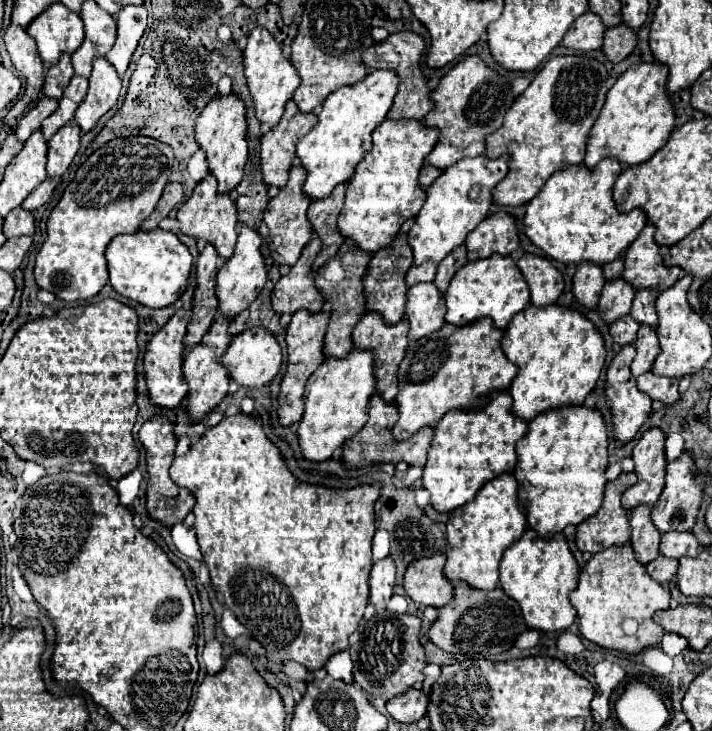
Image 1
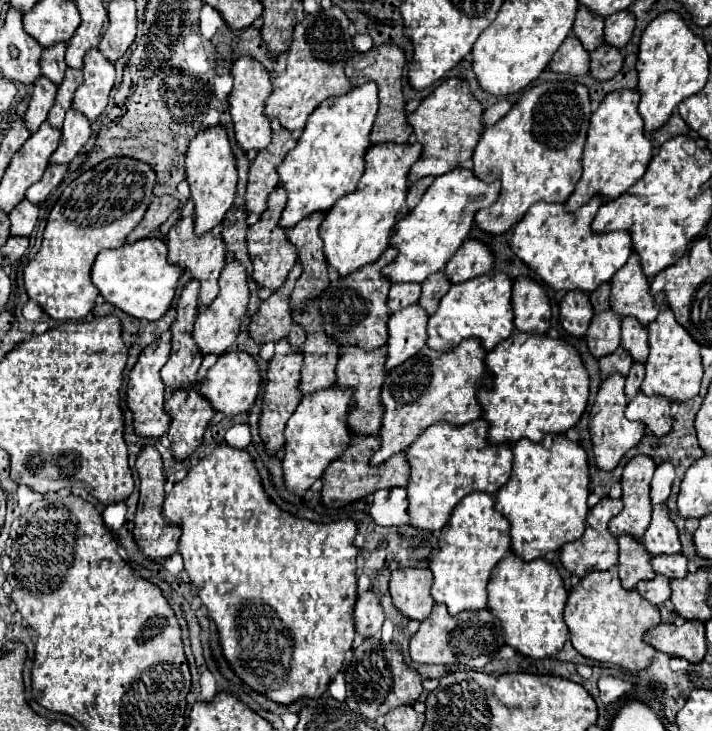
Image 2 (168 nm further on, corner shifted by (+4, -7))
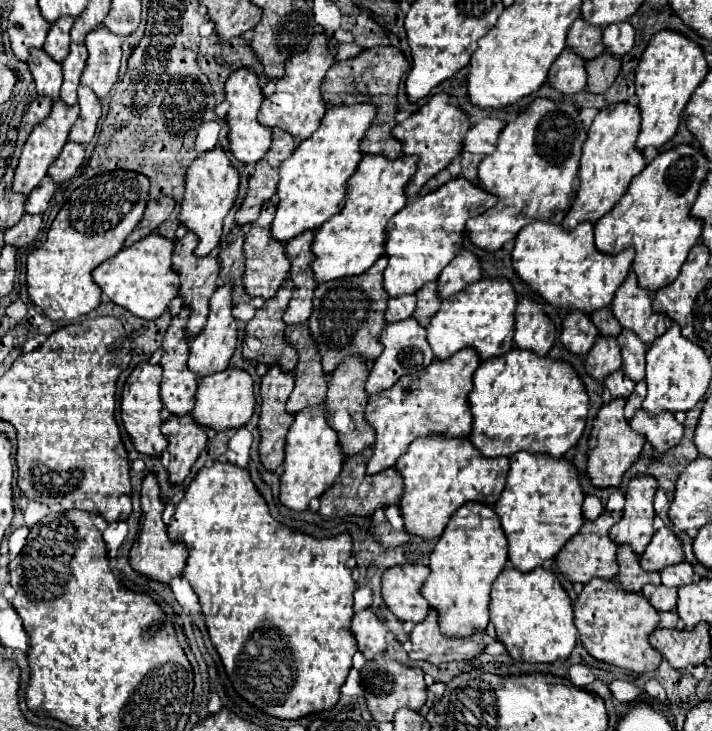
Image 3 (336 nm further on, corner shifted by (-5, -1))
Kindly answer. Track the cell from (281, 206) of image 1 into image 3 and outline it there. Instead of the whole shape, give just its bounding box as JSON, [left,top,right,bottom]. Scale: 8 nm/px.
[242,202,288,300]

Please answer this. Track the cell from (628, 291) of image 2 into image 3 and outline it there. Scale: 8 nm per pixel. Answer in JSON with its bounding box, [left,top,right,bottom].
[612,272,672,346]

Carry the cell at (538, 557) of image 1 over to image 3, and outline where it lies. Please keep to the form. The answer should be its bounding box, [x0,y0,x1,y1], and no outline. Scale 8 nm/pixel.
[490,568,576,664]

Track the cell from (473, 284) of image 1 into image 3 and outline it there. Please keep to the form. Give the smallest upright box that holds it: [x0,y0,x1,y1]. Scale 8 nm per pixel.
[428,278,516,360]

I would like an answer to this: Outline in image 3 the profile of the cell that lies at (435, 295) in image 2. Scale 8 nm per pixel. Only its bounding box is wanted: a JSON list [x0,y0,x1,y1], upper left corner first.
[412,284,442,326]

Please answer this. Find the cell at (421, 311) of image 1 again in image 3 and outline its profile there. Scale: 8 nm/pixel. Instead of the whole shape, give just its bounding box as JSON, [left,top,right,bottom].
[366,318,434,396]

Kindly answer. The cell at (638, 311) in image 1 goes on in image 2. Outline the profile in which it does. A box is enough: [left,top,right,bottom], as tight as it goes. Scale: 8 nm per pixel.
[621,316,649,362]

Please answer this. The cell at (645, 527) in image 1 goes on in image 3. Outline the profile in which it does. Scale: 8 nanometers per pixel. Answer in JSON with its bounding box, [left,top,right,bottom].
[618,544,660,592]

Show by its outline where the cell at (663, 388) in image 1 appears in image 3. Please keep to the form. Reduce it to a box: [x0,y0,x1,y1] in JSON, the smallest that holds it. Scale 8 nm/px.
[630,408,682,452]

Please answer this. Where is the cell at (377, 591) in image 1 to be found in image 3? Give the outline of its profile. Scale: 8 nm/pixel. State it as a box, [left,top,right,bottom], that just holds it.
[350,608,386,660]

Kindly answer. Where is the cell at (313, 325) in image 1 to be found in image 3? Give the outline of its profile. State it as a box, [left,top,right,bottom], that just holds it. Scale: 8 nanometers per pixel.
[258,366,294,472]

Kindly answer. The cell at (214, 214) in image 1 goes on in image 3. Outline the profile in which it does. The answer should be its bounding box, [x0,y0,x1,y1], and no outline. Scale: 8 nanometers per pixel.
[172,232,220,340]

